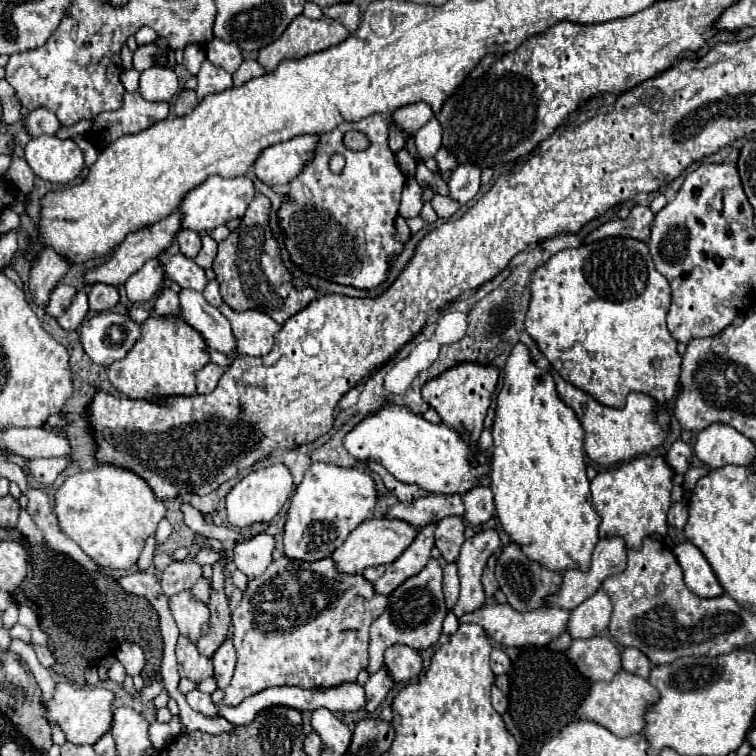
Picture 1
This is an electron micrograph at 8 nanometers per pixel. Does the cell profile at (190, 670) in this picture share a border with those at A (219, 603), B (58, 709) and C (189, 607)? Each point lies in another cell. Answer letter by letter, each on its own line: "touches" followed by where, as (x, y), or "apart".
A: touches (200, 652)
B: apart
C: touches (188, 639)

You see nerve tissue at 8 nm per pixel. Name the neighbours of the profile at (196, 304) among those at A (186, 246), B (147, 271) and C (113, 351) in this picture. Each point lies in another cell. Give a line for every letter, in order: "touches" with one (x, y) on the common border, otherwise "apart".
A: apart
B: apart
C: apart

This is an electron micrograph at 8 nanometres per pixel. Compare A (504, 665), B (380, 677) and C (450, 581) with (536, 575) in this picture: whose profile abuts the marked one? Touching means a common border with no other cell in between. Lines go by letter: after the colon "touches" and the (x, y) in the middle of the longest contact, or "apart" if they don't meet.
A: apart
B: apart
C: apart

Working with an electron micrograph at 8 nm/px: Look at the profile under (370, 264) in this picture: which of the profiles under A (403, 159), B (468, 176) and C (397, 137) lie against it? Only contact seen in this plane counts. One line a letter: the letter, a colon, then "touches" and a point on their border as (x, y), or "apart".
A: touches (398, 165)
B: apart
C: touches (387, 138)

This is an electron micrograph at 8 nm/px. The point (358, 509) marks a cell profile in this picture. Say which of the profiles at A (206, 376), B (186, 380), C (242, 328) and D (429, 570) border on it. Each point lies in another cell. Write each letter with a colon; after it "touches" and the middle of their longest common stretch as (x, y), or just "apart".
A: apart
B: apart
C: apart
D: apart

